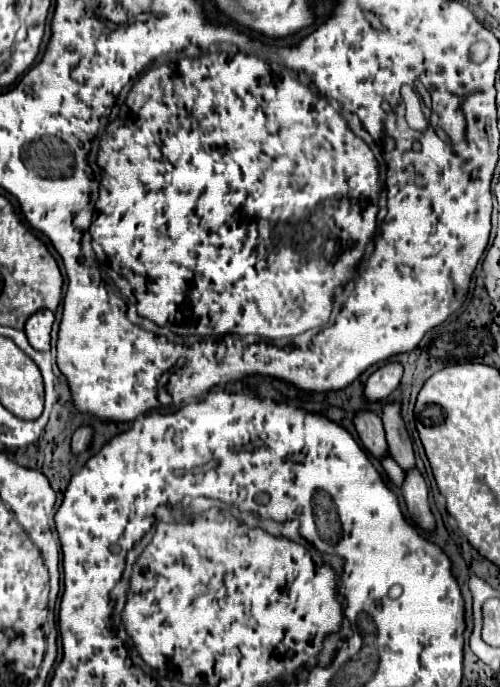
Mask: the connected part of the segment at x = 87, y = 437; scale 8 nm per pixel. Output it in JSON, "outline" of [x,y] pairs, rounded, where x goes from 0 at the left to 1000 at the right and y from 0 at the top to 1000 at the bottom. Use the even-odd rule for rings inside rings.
{"outline":[[[164,617],[148,629],[148,635],[144,635],[144,655],[148,655],[148,661],[160,661],[164,655],[172,655],[176,643],[184,640],[184,632],[188,632],[188,623],[176,620],[176,617]]]}

